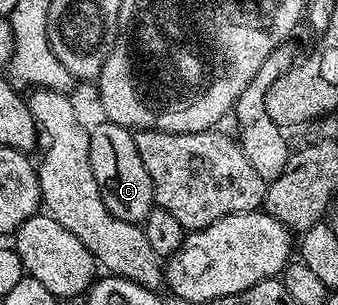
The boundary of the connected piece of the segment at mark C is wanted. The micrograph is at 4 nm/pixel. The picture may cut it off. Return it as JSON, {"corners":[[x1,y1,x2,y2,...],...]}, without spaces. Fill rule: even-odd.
{"corners":[[101,120,97,127,89,130,89,155,91,172,95,172,107,212,119,220,141,224,154,210,155,203,151,176,147,176,147,168,143,168,143,159,139,156,139,148,135,148,133,135,134,131,127,126]]}

